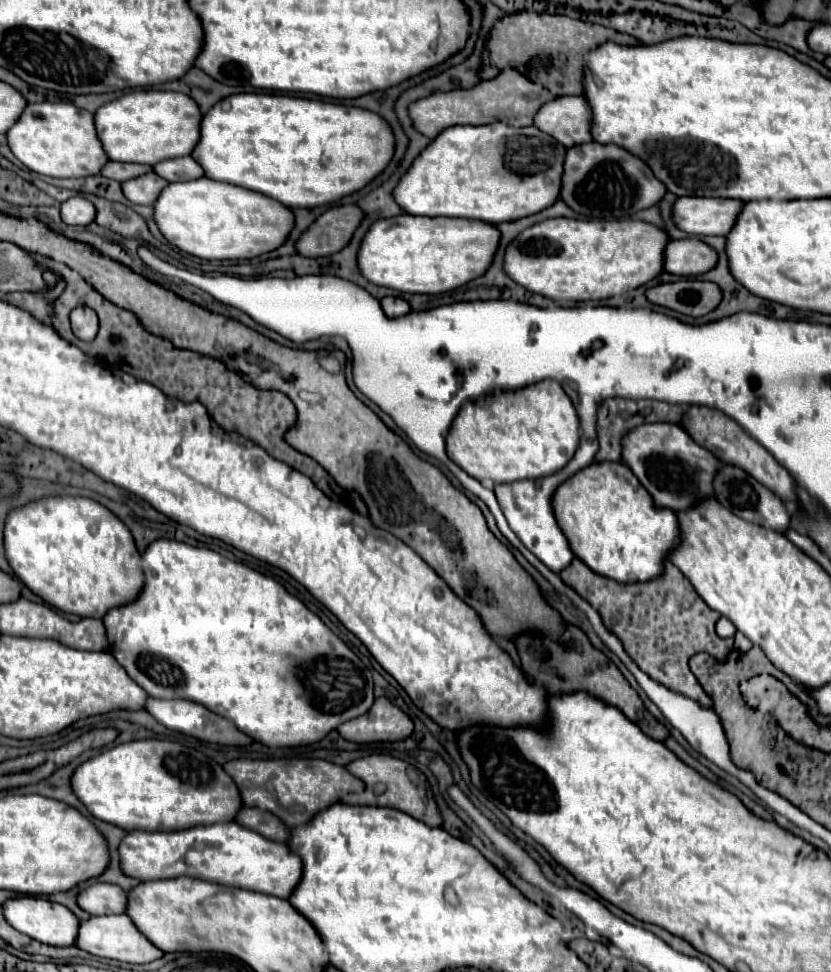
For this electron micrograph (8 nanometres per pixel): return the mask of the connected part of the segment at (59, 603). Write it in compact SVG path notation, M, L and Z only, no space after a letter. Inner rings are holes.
M45 498L11 512L5 522L5 552L11 568L31 592L41 596L49 606L81 618L101 620L111 608L133 602L145 584L141 554L129 528L111 510L89 498Z

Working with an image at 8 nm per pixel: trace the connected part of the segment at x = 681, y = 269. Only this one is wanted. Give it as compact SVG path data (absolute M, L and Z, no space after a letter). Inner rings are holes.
M687 238L671 240L665 248L665 270L679 276L697 276L709 272L719 260L719 254L709 244Z

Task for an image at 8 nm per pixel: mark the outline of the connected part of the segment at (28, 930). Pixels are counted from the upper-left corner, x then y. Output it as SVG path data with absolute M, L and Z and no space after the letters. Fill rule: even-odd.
M21 896L21 898L7 900L3 904L3 914L5 914L7 922L11 922L11 926L15 926L15 930L19 930L19 932L31 936L33 940L43 942L43 944L73 946L73 942L77 940L77 934L79 934L79 918L63 904L55 904L45 898Z

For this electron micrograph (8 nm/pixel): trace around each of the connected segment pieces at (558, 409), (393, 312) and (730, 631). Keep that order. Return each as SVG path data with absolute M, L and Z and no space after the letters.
M541 380L519 390L497 390L495 394L489 394L483 400L465 402L449 428L445 448L447 456L469 476L477 480L489 478L495 484L503 484L523 478L541 478L557 472L575 454L579 446L577 440L579 440L579 418L575 414L571 400L567 398L559 382Z
M385 296L381 300L381 308L389 318L397 318L397 316L405 316L409 314L409 302L405 302L403 298L395 298L395 296Z
M719 618L719 622L717 622L717 634L719 634L721 638L731 638L735 632L737 632L737 628L731 624L731 620Z

